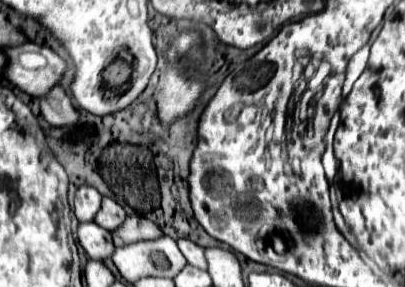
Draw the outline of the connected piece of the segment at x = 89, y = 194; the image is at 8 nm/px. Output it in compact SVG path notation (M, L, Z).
M90 185L78 187L74 195L74 215L78 217L78 221L92 221L100 209L100 199L102 195L94 187Z

